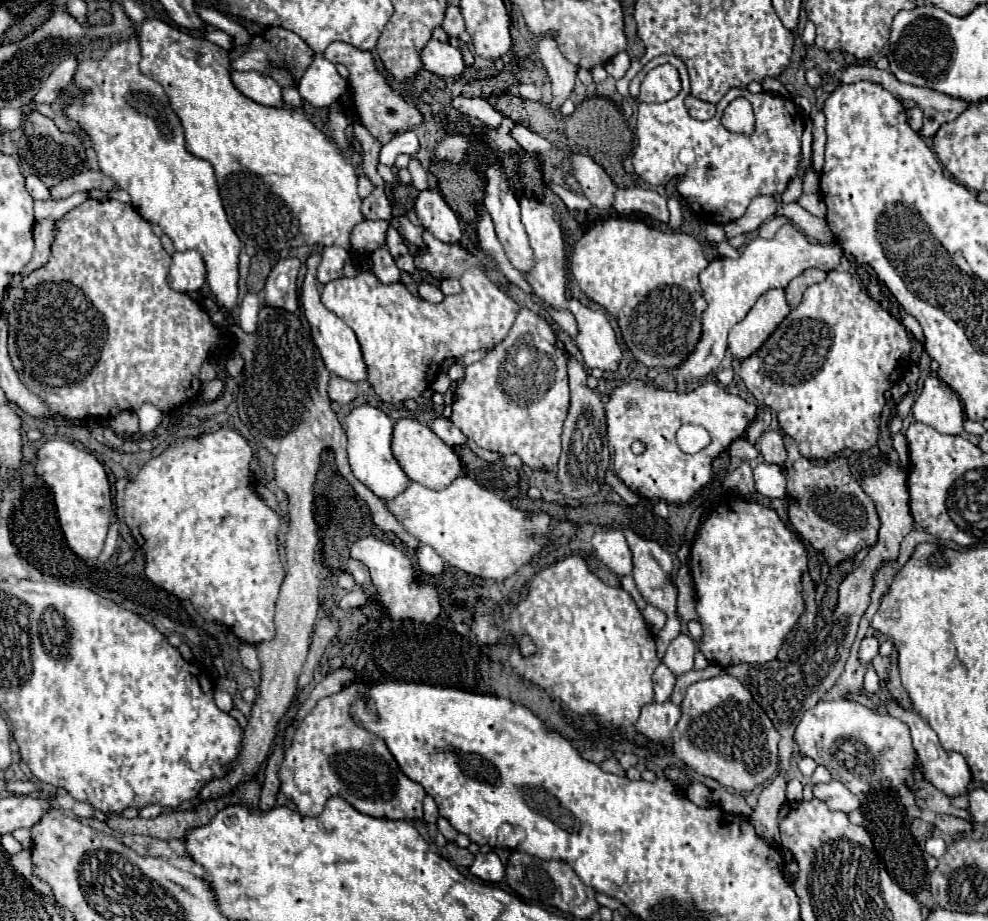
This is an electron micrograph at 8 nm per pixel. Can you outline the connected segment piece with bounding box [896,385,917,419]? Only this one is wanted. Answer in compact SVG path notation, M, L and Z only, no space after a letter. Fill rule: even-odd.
M916 385L912 386L909 390L908 395L896 406L896 411L901 419L905 419L911 412L911 408L914 404L916 389Z

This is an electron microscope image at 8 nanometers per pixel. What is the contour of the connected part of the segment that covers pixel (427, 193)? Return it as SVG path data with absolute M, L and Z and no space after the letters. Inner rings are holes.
M421 190L413 208L421 226L435 238L447 244L457 244L461 240L463 230L459 224L459 214L443 200L437 190Z

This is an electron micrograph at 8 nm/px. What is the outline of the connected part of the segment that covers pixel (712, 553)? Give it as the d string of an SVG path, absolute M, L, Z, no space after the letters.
M733 500L731 504L721 506L717 514L709 514L691 548L691 574L697 592L697 614L703 626L699 650L707 656L707 660L719 664L721 668L741 662L765 664L775 660L785 636L805 610L801 594L801 574L805 570L805 546L797 534L779 520L775 510L745 500Z

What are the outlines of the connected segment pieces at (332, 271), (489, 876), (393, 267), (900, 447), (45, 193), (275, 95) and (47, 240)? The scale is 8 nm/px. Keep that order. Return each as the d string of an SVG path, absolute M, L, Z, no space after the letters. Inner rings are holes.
M325 246L323 248L323 260L317 268L317 280L321 284L327 284L331 280L337 280L343 276L343 264L347 260L349 252L341 246Z
M495 852L477 854L475 862L471 864L469 870L471 870L471 874L475 874L477 878L481 878L485 882L501 882L505 876L505 868Z
M381 248L381 250L373 252L371 260L373 260L373 272L375 272L375 276L377 276L383 284L401 282L401 270L399 270L397 264L393 262L389 250Z
M897 432L897 434L893 436L893 448L895 448L897 454L899 454L901 466L907 468L907 462L909 462L909 448L907 448L907 440L905 440L905 436L903 436L901 432Z
M27 176L27 190L35 200L49 200L49 190L47 186L37 178L37 176Z
M231 72L233 84L251 100L263 106L283 106L283 88L271 78L261 72Z
M57 220L35 222L35 254L33 254L33 260L11 280L9 288L17 286L27 274L31 274L37 268L41 268L43 264L47 264L47 260L51 256L51 244L53 244L53 238L55 238L55 230L57 230Z

